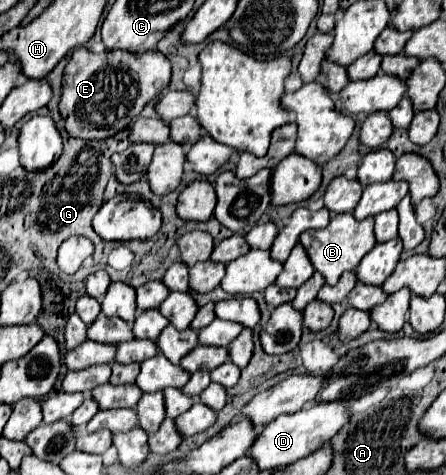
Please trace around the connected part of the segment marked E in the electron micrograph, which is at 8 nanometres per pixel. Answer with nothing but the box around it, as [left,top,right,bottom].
[60,47,170,141]

